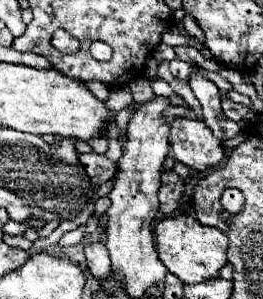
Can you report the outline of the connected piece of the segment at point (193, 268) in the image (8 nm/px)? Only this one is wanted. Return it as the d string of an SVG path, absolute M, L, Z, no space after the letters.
M191 215L165 217L155 225L155 247L161 263L177 275L183 283L201 283L205 279L213 279L219 275L219 269L227 263L227 237L217 227L201 225Z

